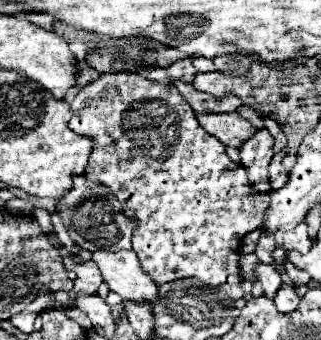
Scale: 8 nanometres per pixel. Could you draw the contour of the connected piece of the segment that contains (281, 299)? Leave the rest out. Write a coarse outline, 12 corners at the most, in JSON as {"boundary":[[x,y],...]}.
{"boundary":[[281,284],[275,294],[279,312],[297,310],[299,300],[295,288]]}

